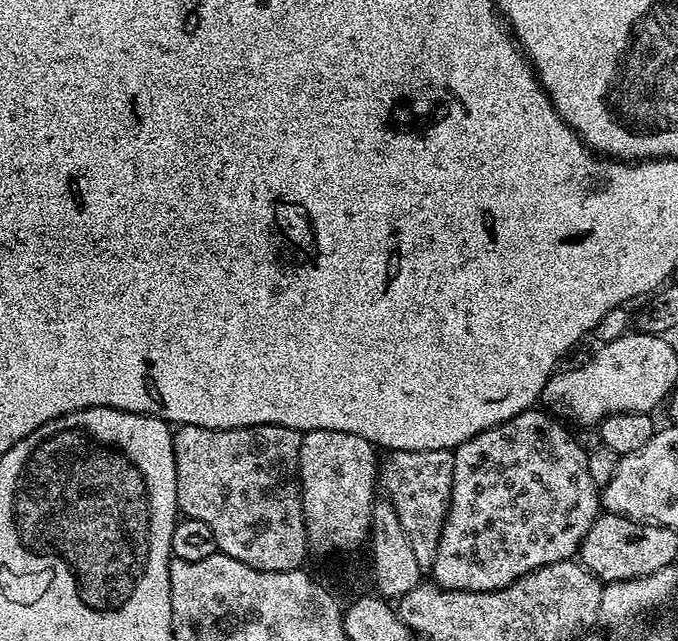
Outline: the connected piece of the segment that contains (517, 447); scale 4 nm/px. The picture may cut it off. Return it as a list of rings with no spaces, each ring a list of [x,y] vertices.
[[[529,410],[510,418],[505,424],[494,426],[490,430],[482,430],[482,434],[474,434],[466,442],[462,442],[452,452],[454,458],[454,474],[452,475],[452,493],[448,499],[448,513],[442,526],[442,534],[438,538],[438,550],[430,569],[431,579],[441,588],[450,590],[466,590],[467,592],[493,592],[499,588],[510,586],[518,578],[531,572],[537,572],[542,566],[550,566],[554,562],[573,559],[579,553],[580,543],[586,538],[592,523],[602,511],[602,496],[594,478],[588,473],[588,452],[566,429],[555,415],[547,411]]]

